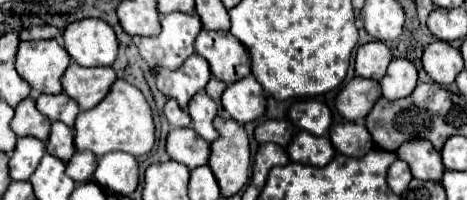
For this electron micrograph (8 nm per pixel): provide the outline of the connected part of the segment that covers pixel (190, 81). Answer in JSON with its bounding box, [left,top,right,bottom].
[156,54,210,110]

